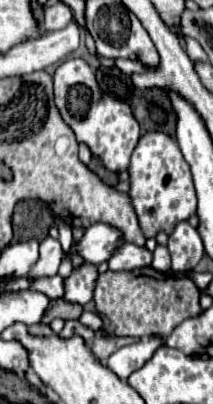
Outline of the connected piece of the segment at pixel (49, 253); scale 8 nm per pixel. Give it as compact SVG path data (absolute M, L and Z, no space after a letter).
M46 237L40 243L40 259L30 269L28 279L40 279L40 277L52 277L52 275L56 275L58 267L60 267L60 261L62 261L60 241L52 239L52 237Z

